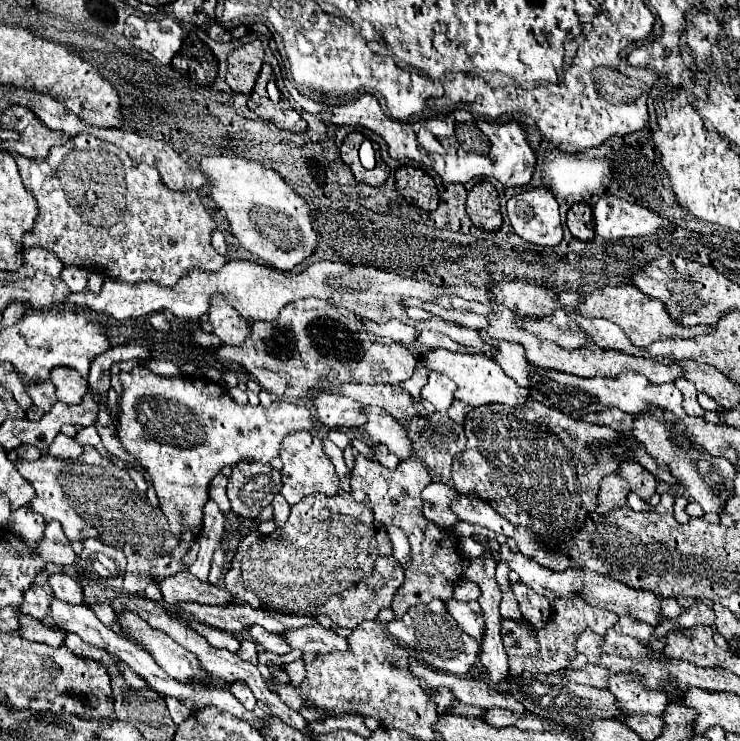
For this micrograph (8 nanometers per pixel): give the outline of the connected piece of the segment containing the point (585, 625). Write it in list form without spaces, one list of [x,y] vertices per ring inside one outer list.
[[[579,595],[571,597],[559,597],[551,601],[551,617],[543,627],[535,627],[527,621],[515,621],[515,619],[503,619],[501,623],[501,637],[505,643],[505,651],[509,655],[509,675],[519,677],[523,671],[531,673],[557,673],[569,667],[569,663],[577,657],[577,637],[583,631],[593,631],[599,637],[607,633],[609,627],[615,625],[619,617],[615,613],[609,613],[607,609],[599,609],[589,605]]]

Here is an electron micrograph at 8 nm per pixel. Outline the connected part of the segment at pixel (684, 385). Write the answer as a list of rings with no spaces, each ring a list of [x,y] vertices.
[[[683,377],[677,379],[675,385],[683,393],[683,407],[685,407],[685,411],[691,417],[703,417],[705,410],[699,405],[699,401],[697,401],[697,389],[687,379],[683,379]]]

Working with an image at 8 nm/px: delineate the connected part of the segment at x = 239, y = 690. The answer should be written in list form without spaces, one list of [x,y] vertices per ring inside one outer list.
[[[235,681],[235,683],[231,683],[231,693],[245,705],[245,709],[253,709],[255,707],[255,703],[257,703],[257,699],[253,697],[253,693],[251,693],[251,689],[243,683],[243,681]]]

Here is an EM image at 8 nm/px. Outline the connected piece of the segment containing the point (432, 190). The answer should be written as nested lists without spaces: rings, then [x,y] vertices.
[[[399,167],[395,171],[395,187],[411,205],[425,211],[433,211],[439,205],[435,181],[419,167]]]

